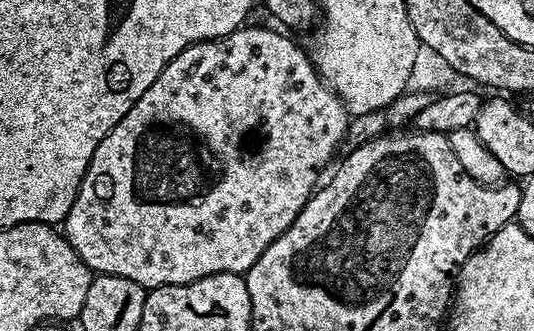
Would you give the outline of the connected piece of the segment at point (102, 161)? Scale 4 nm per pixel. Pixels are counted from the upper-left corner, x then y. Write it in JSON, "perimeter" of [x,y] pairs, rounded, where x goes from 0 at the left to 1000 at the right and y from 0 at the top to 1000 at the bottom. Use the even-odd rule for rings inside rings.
{"perimeter":[[[457,76],[446,91],[438,91],[429,109],[419,115],[390,115],[384,127],[371,127],[354,145],[346,145],[341,157],[322,181],[307,211],[298,221],[294,242],[287,242],[287,254],[279,254],[279,266],[253,305],[249,326],[242,326],[242,338],[234,338],[234,350],[221,375],[206,393],[197,411],[197,423],[189,423],[189,435],[182,435],[182,447],[170,474],[167,508],[159,520],[159,532],[148,559],[148,577],[140,595],[137,628],[129,628],[124,659],[114,674],[114,692],[120,695],[122,725],[144,761],[144,773],[163,807],[178,828],[217,828],[234,846],[249,846],[257,858],[264,858],[277,879],[292,876],[298,864],[337,864],[339,858],[354,858],[361,846],[376,846],[384,834],[399,834],[401,828],[453,828],[461,831],[466,810],[474,810],[474,798],[481,798],[481,785],[489,773],[489,761],[496,761],[496,749],[504,749],[504,737],[511,737],[511,725],[519,725],[519,713],[543,689],[549,665],[556,665],[556,653],[564,640],[564,628],[571,628],[571,616],[582,601],[582,589],[590,583],[599,559],[601,535],[597,523],[610,508],[620,489],[620,474],[627,465],[627,450],[642,429],[642,414],[650,405],[650,366],[654,347],[642,329],[642,305],[627,287],[625,272],[612,263],[610,248],[599,236],[590,211],[588,193],[582,187],[582,166],[573,148],[566,151],[556,130],[536,100],[524,97],[521,88],[498,91],[493,79]]]}

